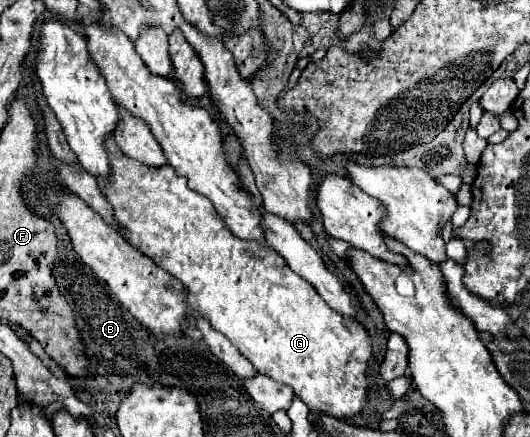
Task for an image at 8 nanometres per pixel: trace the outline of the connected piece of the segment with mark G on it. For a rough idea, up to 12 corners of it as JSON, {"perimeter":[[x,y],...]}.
{"perimeter":[[170,165],[98,185],[134,247],[312,411],[368,403],[366,329]]}

